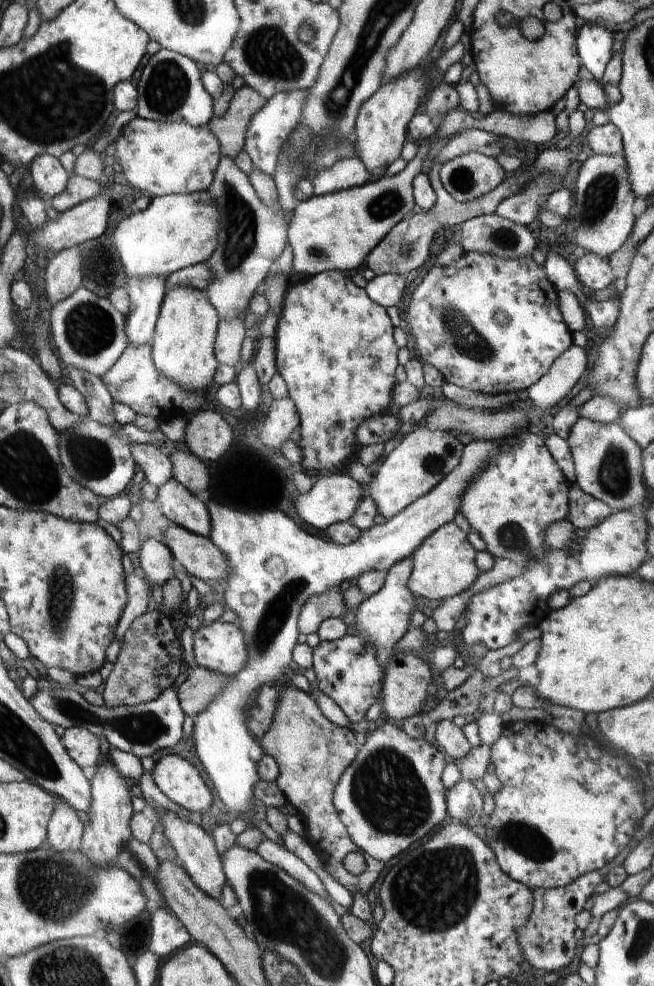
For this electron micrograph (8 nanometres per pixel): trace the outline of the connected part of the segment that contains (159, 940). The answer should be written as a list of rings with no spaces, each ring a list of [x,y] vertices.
[[[166,907],[153,909],[151,913],[151,942],[149,950],[159,957],[170,956],[169,952],[183,949],[190,944],[191,936],[185,923]]]

